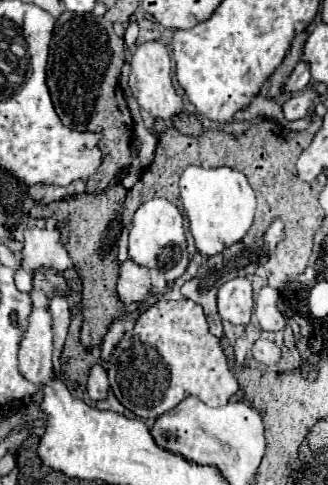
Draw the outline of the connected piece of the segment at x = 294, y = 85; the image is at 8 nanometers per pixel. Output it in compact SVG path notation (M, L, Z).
M298 62L298 66L292 70L290 78L286 78L286 82L284 82L284 86L282 86L282 92L284 92L284 94L294 94L294 92L304 90L308 84L310 84L308 64Z

